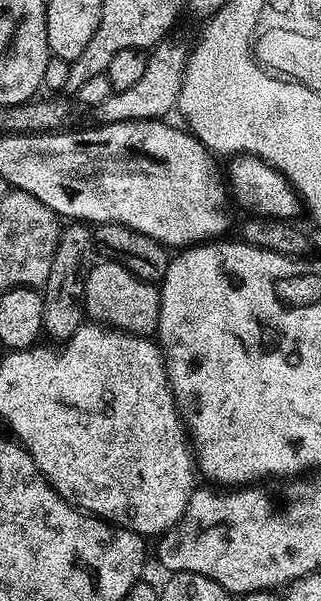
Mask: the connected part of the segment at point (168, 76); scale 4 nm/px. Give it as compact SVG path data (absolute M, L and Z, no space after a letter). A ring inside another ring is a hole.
M166 37L152 47L147 56L146 71L134 87L116 91L96 107L95 114L100 123L137 122L139 119L158 121L168 117L167 114L176 109L179 92L182 91L189 48L173 37Z

